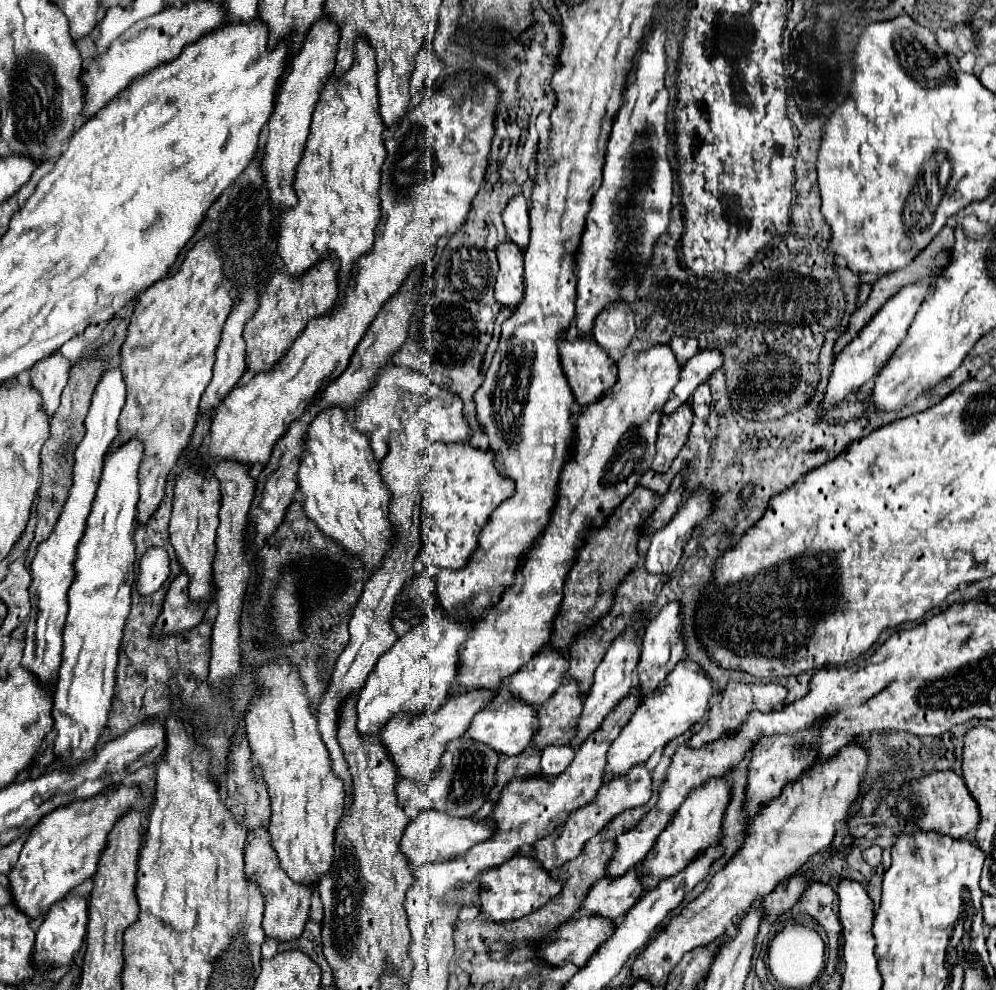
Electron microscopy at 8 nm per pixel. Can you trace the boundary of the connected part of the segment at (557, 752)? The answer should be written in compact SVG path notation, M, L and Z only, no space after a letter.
M549 746L541 754L541 774L543 776L559 776L569 762L573 760L575 750L571 746Z

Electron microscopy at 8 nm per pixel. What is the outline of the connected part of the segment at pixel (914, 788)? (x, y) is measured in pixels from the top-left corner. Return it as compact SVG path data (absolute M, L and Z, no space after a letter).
M931 772L909 782L897 794L897 814L915 822L919 830L935 830L937 834L951 838L961 838L969 832L975 832L979 822L977 804L973 802L963 778L955 772Z

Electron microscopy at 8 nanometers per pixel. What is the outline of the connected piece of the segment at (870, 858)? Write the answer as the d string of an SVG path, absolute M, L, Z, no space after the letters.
M869 846L867 850L863 850L863 860L875 868L881 862L881 852L881 846Z

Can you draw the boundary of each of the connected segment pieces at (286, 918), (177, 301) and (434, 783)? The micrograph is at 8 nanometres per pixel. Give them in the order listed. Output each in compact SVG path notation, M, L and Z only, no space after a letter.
M257 830L253 842L245 848L245 880L255 880L263 898L265 898L265 916L263 930L265 936L277 942L287 942L299 938L311 906L311 896L305 886L297 886L281 868L277 868L277 858L273 858L273 846L269 846L269 832Z
M209 238L199 240L185 256L179 272L155 282L149 290L139 294L139 304L131 314L131 324L127 338L121 346L121 374L127 384L127 402L119 416L119 434L111 444L111 450L121 448L129 440L139 440L143 444L143 460L139 468L139 490L141 498L137 502L137 524L145 524L157 510L169 472L175 468L179 456L187 448L195 420L199 414L201 394L211 382L215 350L221 340L223 324L233 308L229 294L229 282L221 282L221 258L213 250Z
M467 734L461 738L449 742L439 768L433 772L433 778L429 782L423 782L421 786L413 786L413 782L397 782L395 792L397 792L397 802L399 806L413 806L419 810L425 808L435 808L441 810L449 816L459 816L459 818L469 818L473 816L485 802L489 790L495 784L495 766L497 766L499 756L493 754L487 746L481 746L481 742L471 742Z

